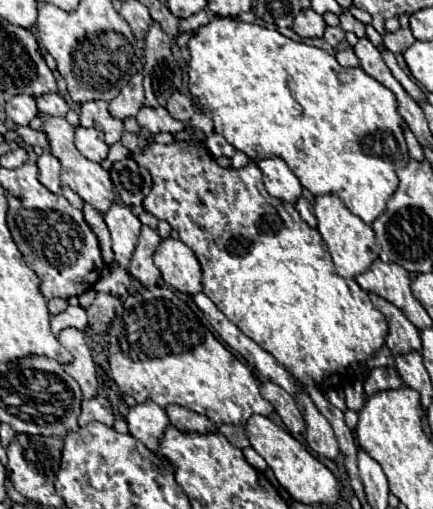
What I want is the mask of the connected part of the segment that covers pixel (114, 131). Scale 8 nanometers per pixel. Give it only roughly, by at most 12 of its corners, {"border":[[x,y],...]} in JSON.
{"border":[[106,101],[84,103],[80,125],[102,131],[108,145],[120,143],[124,123]]}

